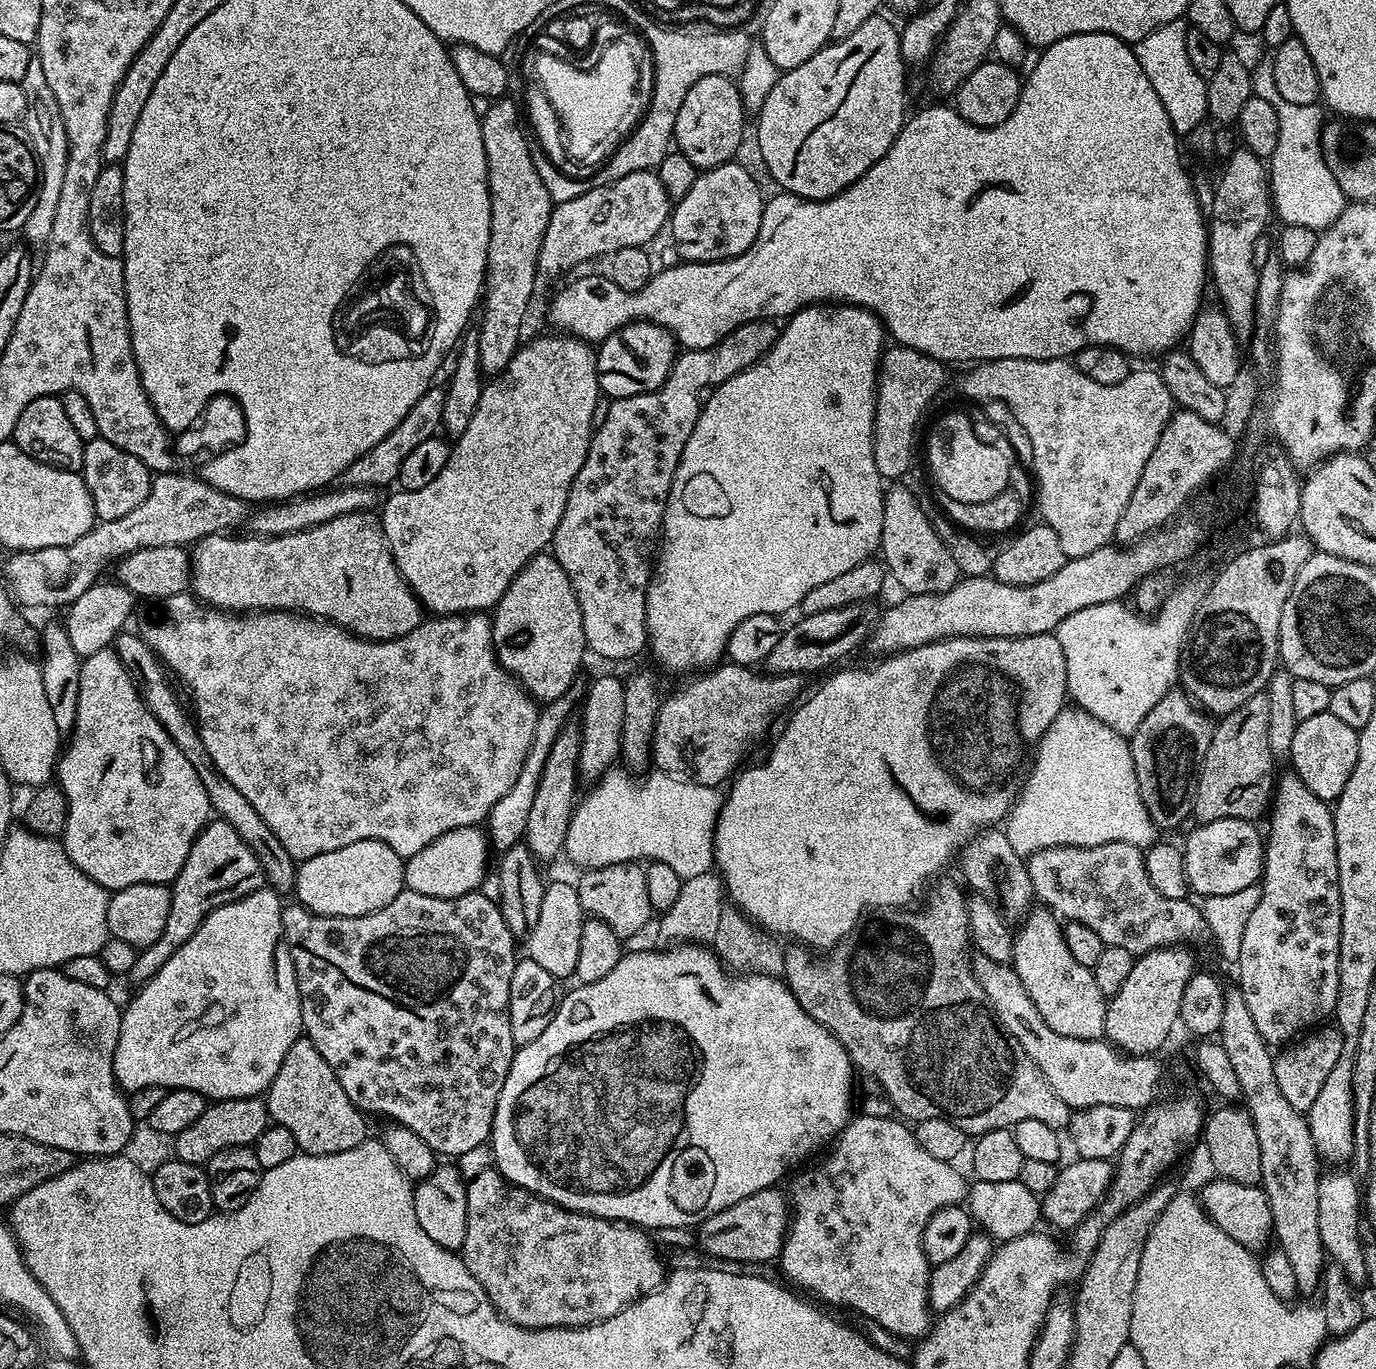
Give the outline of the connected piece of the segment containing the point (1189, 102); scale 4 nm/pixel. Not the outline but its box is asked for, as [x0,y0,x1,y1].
[1133,19,1209,136]

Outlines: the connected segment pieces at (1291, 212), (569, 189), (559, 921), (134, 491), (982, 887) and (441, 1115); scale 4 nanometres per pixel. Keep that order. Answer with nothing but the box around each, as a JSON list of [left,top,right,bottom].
[[1252,62,1346,230],[532,32,670,205],[526,880,586,977],[80,436,153,521],[958,830,1034,922],[282,890,518,1158]]

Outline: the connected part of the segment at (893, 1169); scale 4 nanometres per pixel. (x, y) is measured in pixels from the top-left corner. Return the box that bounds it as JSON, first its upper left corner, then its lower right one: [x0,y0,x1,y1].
[778,1115,970,1338]

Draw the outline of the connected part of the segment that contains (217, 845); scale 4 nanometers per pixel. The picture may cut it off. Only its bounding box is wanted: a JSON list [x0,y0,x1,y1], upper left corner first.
[127,818,265,982]

